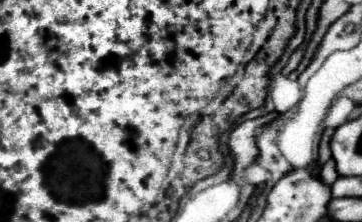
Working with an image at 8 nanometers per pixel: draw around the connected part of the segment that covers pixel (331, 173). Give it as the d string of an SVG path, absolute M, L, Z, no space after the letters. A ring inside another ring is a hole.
M331 158L331 160L327 160L327 162L323 164L323 168L321 168L321 180L323 180L325 184L333 184L337 178L339 178L339 174L337 174L337 168L335 168L335 160Z

